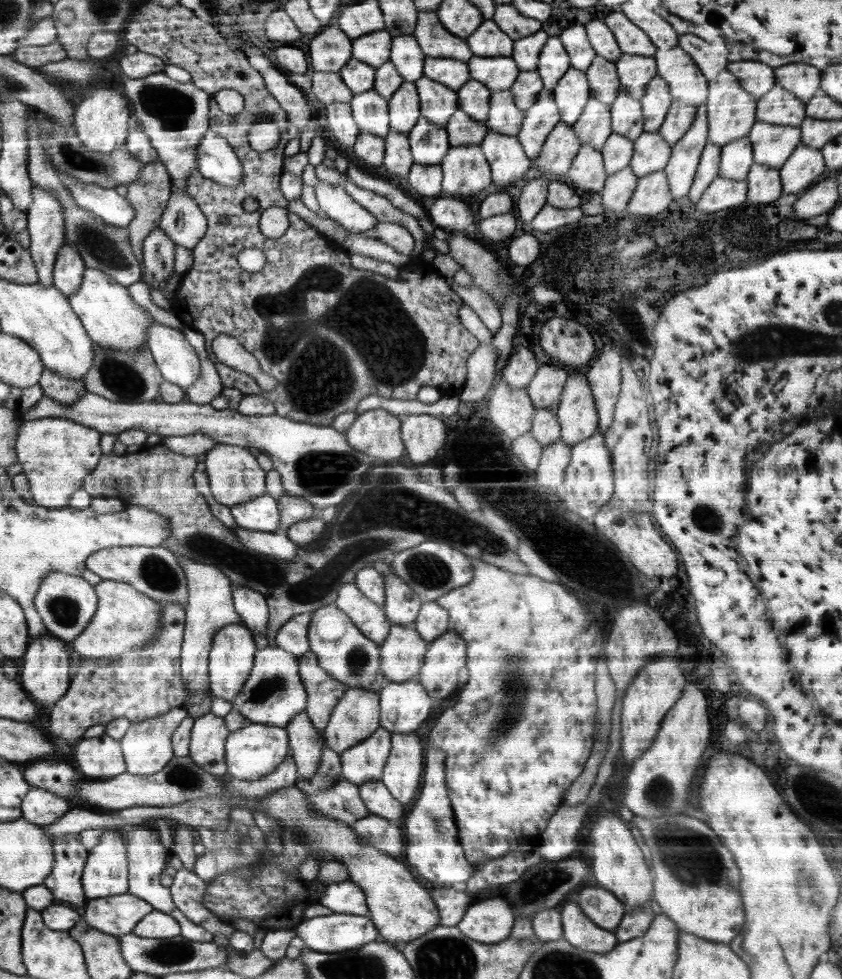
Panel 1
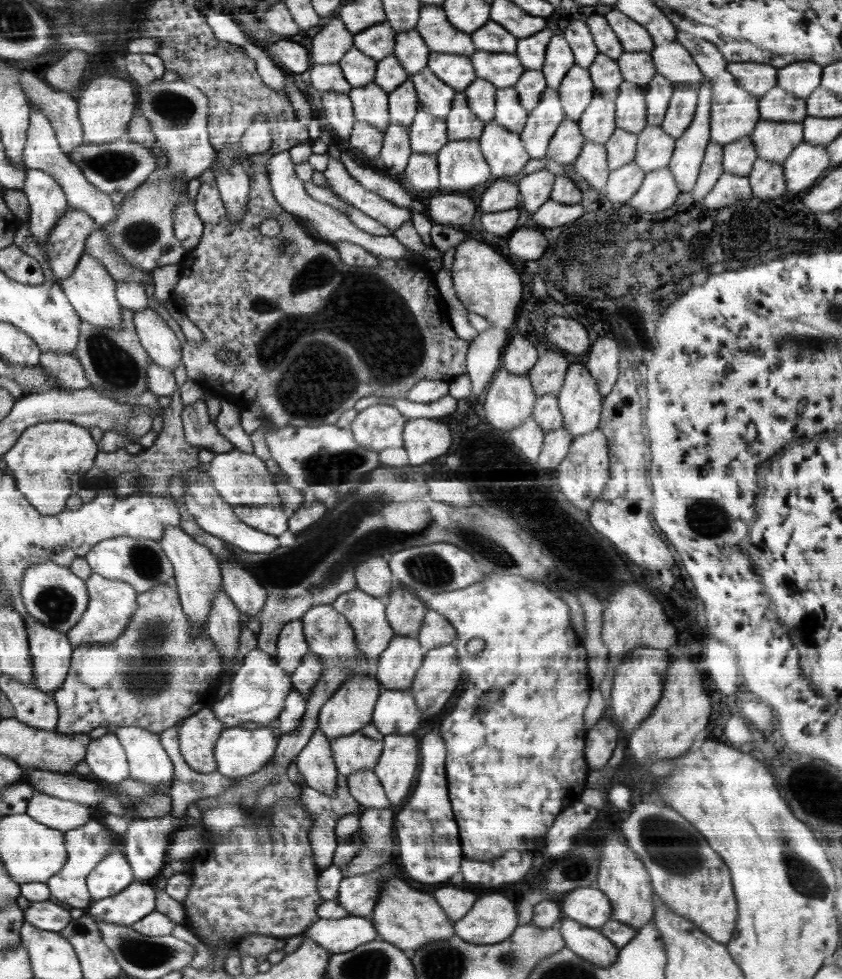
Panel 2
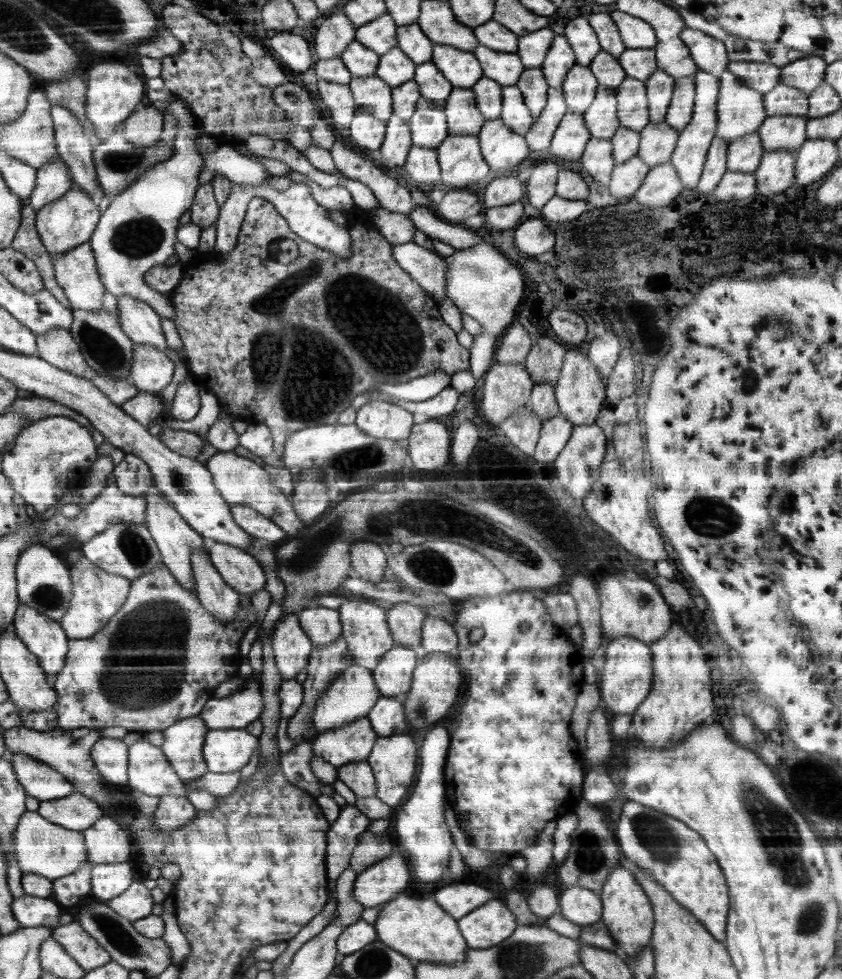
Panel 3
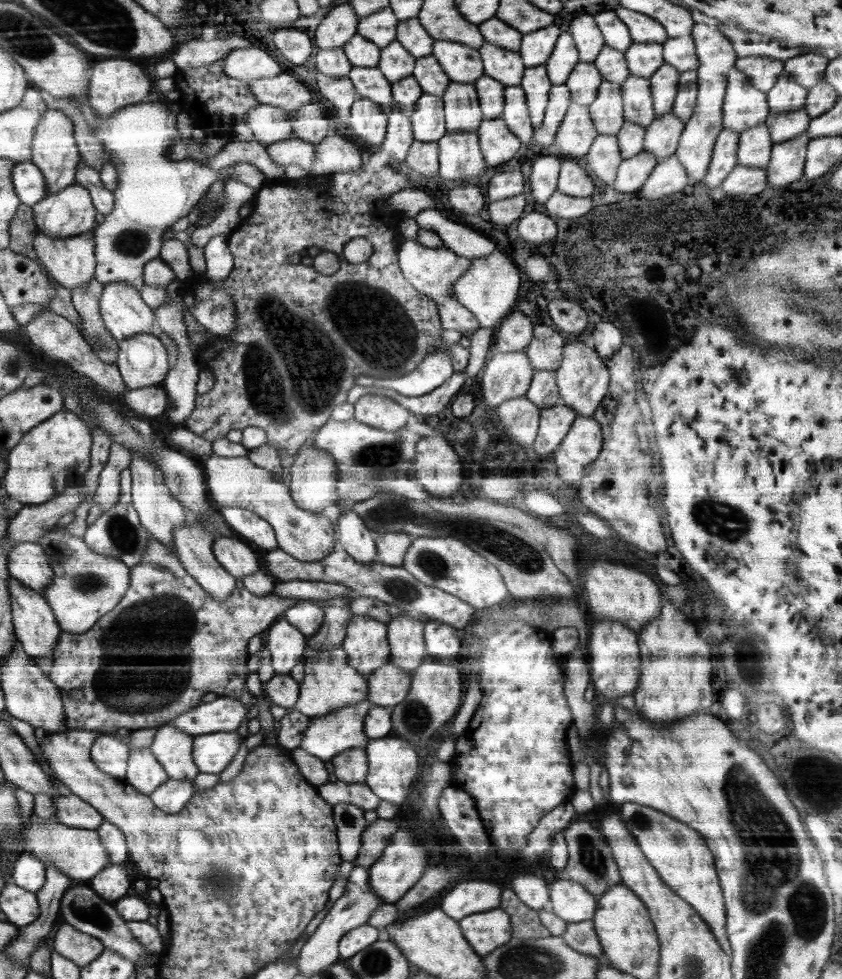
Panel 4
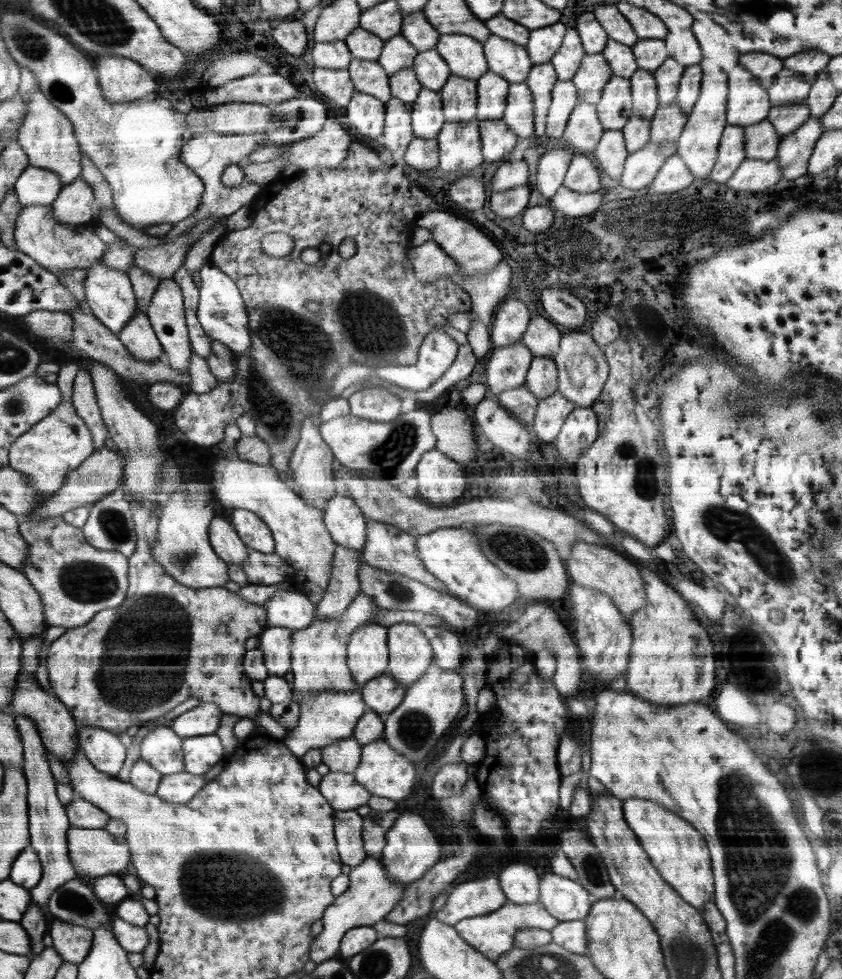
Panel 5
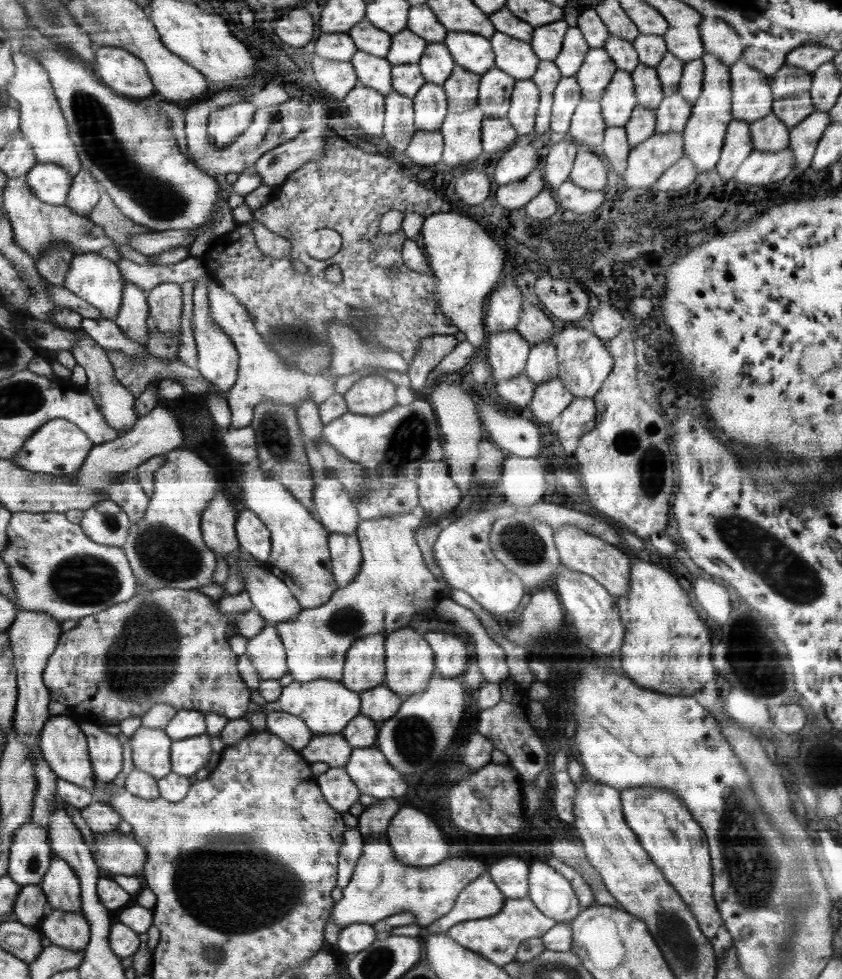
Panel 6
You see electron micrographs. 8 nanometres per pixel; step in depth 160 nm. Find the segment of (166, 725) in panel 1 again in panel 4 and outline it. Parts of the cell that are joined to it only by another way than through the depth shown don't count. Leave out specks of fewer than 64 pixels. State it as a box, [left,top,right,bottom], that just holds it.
[125,747,169,795]

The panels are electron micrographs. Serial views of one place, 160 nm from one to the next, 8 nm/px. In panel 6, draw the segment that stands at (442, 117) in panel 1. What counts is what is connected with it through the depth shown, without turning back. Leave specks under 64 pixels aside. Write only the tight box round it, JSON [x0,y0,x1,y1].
[418,42,455,85]

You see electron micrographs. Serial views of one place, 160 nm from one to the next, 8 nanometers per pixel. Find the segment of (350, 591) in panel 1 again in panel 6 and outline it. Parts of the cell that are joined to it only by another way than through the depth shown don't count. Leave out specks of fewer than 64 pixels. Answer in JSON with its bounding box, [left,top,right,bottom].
[342,635,385,693]

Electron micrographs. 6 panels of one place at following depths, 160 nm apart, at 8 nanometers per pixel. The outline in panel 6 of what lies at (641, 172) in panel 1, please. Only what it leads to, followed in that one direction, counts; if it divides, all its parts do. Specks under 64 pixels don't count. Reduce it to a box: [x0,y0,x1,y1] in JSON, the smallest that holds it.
[655,91,692,133]

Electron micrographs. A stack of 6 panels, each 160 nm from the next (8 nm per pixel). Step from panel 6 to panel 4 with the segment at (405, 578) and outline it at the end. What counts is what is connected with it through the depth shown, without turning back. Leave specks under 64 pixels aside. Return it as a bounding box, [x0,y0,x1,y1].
[294,532,411,717]

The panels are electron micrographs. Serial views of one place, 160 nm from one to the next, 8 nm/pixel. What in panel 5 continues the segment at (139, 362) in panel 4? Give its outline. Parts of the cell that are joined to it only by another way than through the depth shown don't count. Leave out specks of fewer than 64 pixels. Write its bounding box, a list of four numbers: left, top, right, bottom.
[118,311,163,362]

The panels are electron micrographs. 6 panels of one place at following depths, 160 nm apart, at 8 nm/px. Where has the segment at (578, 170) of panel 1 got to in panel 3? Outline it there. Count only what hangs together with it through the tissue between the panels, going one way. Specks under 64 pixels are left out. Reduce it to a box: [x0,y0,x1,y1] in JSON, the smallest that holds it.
[580,138,615,190]

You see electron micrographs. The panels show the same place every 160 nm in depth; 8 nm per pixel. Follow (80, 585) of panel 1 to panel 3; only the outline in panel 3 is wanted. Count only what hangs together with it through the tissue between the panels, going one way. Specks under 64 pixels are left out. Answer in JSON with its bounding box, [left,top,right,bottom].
[16,545,73,623]

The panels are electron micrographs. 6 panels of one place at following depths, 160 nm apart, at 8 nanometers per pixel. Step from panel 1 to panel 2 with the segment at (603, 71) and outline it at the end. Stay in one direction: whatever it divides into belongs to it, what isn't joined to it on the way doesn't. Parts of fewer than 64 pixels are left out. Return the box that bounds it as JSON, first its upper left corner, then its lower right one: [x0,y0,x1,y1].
[587,52,624,97]

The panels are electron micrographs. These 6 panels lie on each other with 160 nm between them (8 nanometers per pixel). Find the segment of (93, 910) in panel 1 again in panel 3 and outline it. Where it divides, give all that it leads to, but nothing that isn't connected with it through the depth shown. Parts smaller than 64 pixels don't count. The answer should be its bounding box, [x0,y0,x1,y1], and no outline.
[105,882,155,922]

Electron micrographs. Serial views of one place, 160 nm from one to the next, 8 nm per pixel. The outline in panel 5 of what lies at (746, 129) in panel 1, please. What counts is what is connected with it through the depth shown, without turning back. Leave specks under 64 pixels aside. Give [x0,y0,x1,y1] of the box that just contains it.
[727,65,773,126]

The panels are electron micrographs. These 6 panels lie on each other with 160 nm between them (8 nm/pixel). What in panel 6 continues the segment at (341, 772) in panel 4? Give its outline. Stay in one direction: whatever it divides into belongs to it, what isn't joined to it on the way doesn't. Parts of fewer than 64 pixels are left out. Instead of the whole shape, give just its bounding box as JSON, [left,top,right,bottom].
[299,734,353,767]

